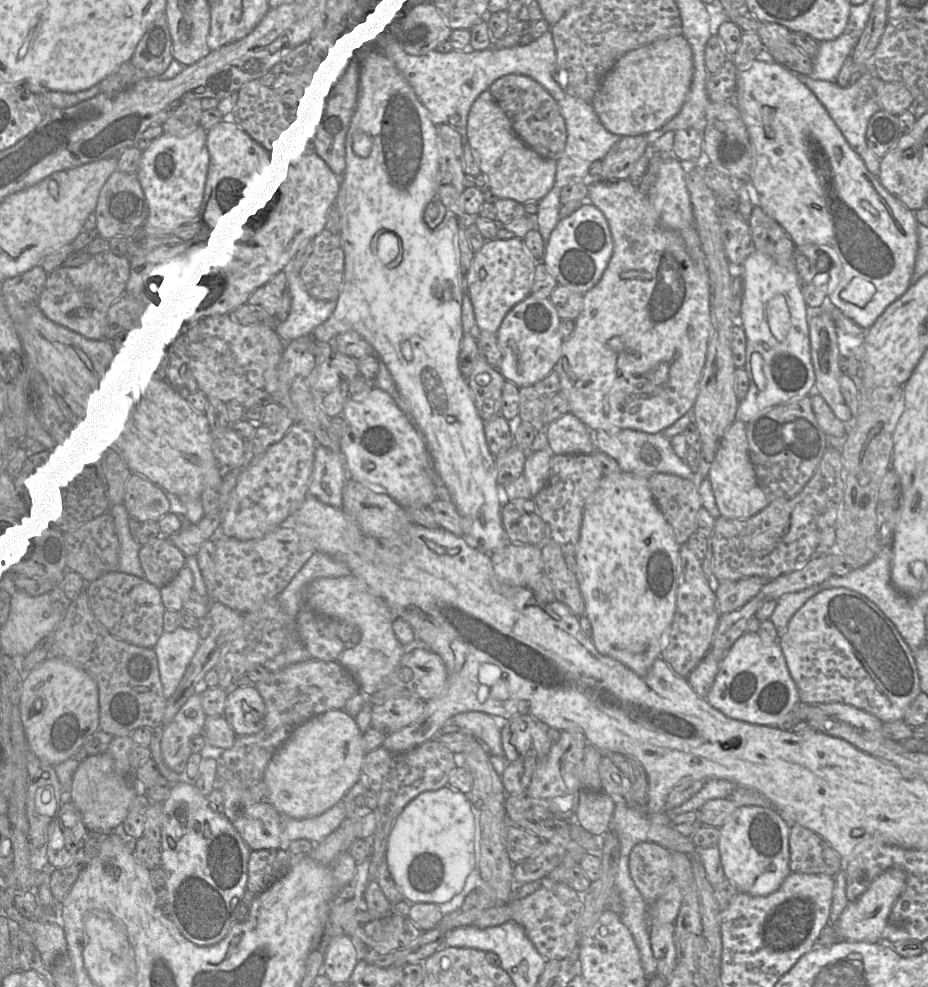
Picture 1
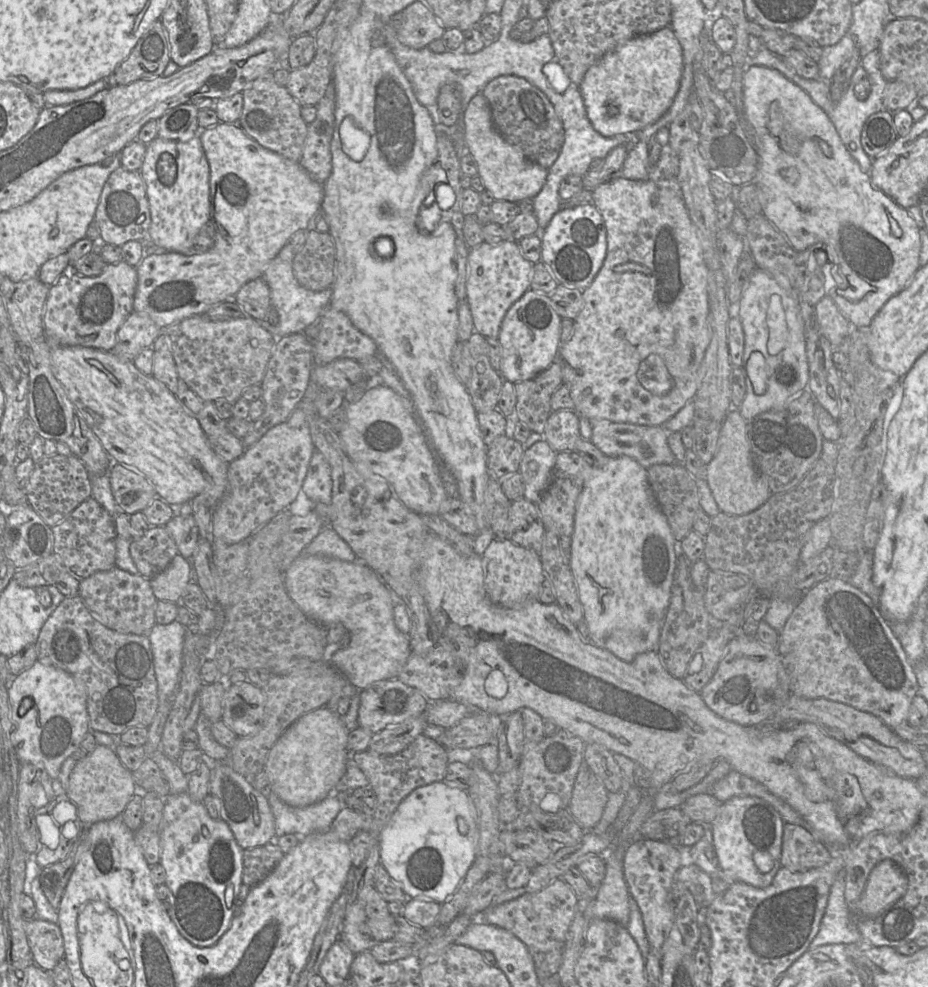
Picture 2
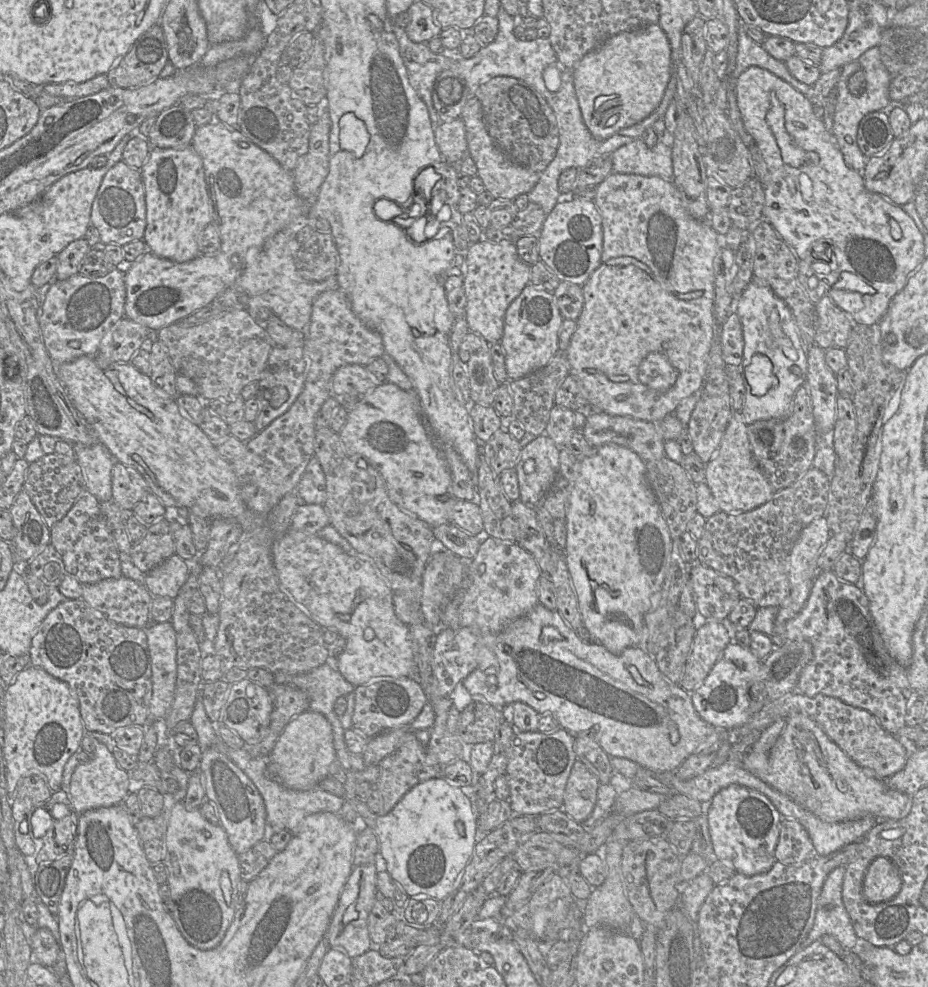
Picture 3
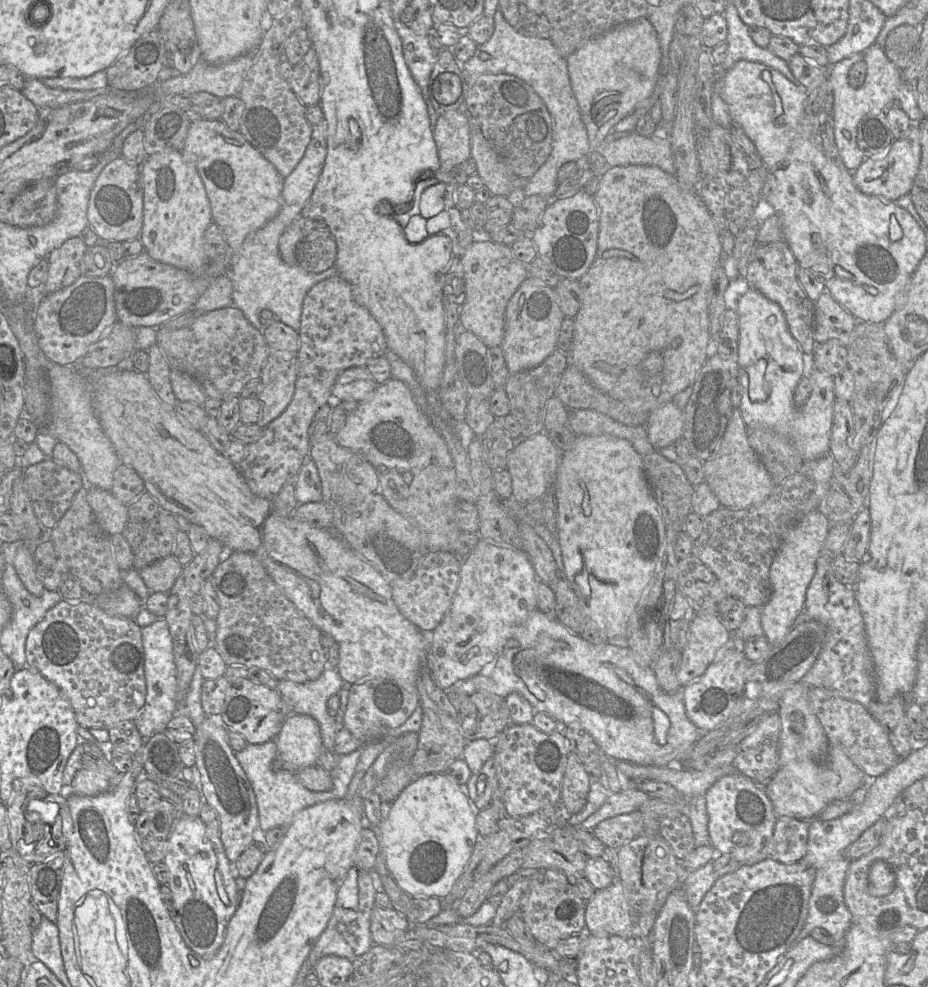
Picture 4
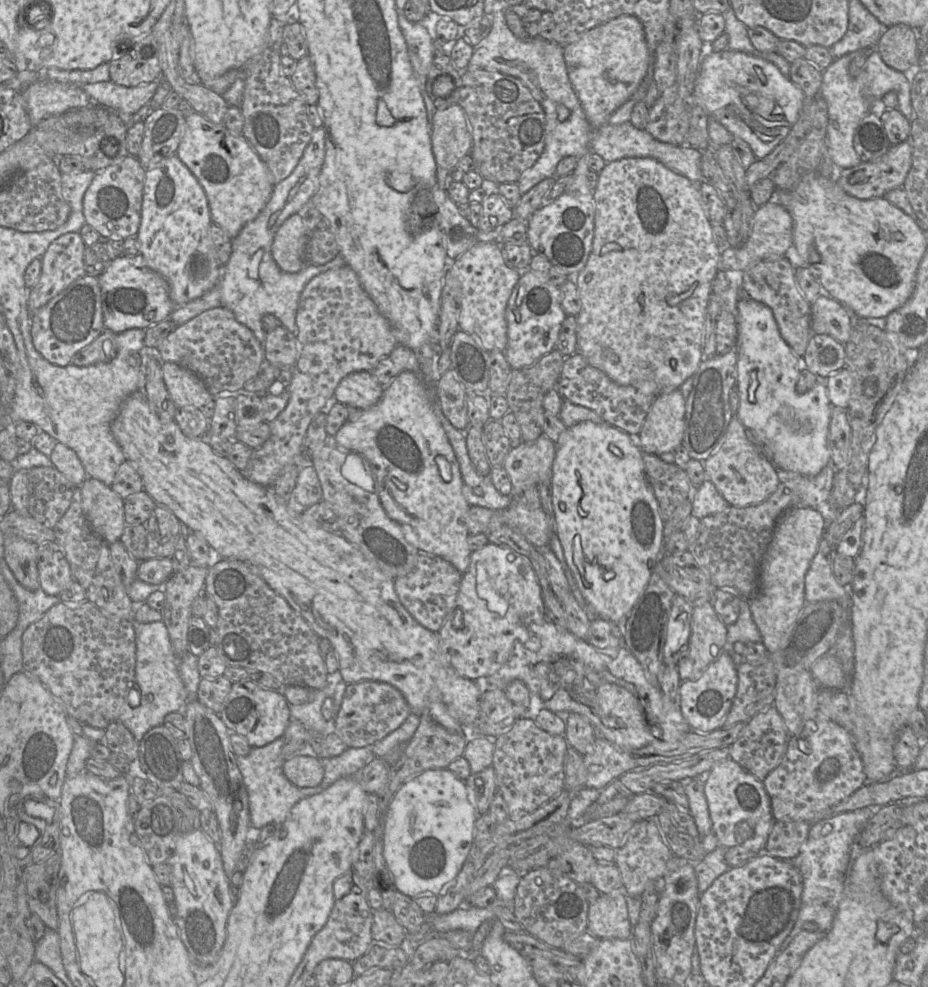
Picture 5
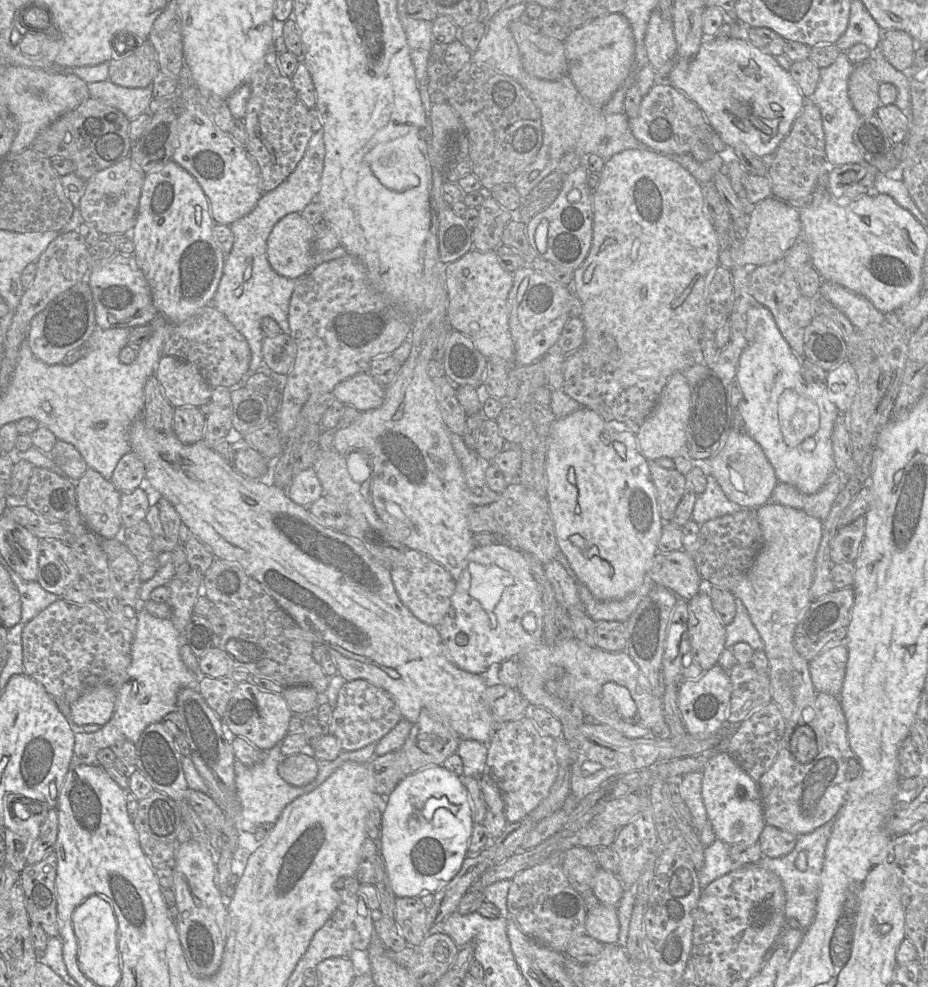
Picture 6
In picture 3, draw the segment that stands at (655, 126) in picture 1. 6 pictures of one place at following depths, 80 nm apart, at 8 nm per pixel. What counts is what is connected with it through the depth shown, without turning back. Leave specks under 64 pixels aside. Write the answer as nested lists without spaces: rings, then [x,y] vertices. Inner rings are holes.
[[[658,24],[618,33],[587,53],[572,70],[583,121],[595,139],[605,140],[645,119],[661,103],[672,71],[671,47]]]

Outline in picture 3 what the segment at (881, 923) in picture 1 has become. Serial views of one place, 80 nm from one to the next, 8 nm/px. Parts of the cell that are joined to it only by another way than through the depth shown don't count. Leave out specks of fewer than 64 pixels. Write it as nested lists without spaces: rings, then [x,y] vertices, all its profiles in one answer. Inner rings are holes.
[[[878,857],[868,867],[863,882],[866,900],[877,904],[895,897],[902,885],[900,872],[888,858]]]

